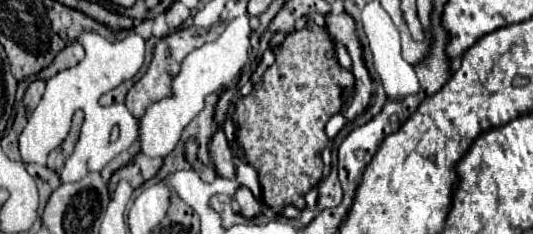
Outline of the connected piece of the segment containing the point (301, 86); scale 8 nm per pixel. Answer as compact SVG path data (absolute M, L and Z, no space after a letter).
M306 24L300 30L286 34L284 42L274 48L274 64L264 72L262 82L252 88L252 92L235 103L234 124L236 124L236 143L244 150L246 160L256 168L258 180L262 186L264 202L280 214L284 206L294 204L296 208L304 208L306 202L302 200L304 194L318 184L322 178L322 158L320 150L326 146L328 138L324 132L324 124L328 118L342 110L344 98L342 94L354 84L354 76L350 70L342 68L336 52L334 42L330 40L328 32L316 24Z

